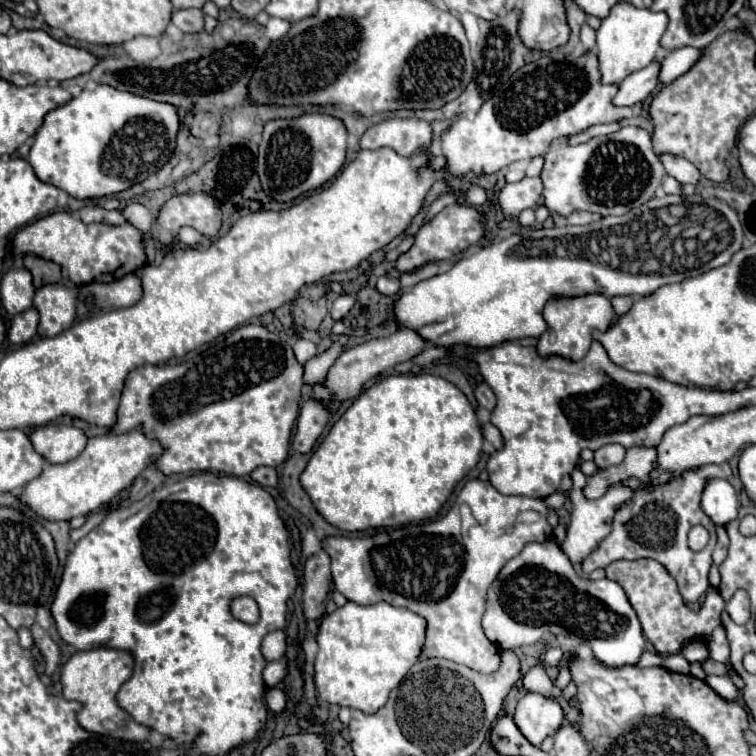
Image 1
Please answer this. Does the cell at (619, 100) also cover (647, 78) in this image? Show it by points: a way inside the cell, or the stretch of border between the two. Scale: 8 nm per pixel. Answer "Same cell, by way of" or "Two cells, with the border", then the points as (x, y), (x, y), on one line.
Same cell, by way of (632, 85)

